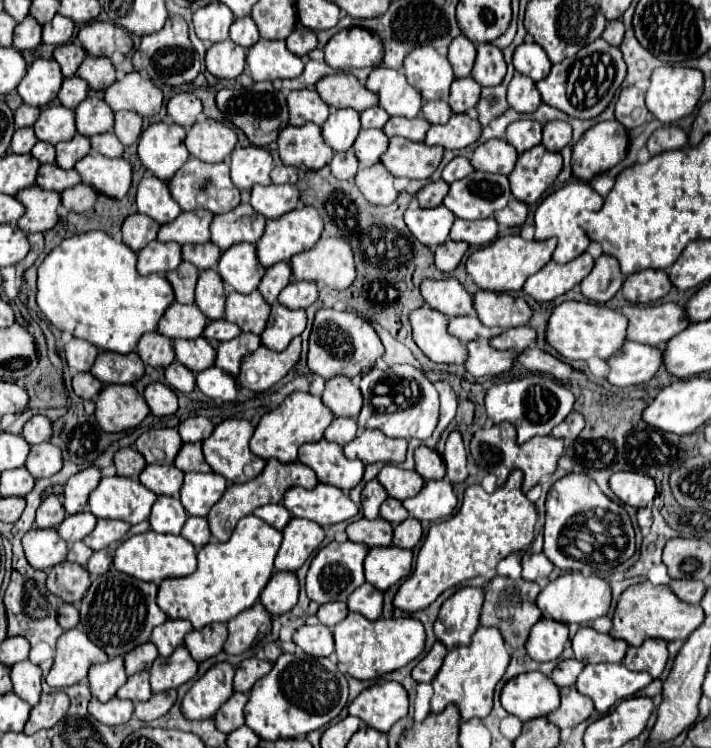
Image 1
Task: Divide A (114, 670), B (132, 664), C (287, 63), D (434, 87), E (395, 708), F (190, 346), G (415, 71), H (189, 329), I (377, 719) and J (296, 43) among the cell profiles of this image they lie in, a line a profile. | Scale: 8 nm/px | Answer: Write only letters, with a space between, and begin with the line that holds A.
A
B
C
D G
E I
F
H
J

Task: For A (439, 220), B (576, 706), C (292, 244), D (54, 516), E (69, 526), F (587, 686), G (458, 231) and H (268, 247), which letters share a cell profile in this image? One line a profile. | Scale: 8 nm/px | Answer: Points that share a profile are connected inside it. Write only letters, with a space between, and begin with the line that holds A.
A
B
C H
D
E
F
G

